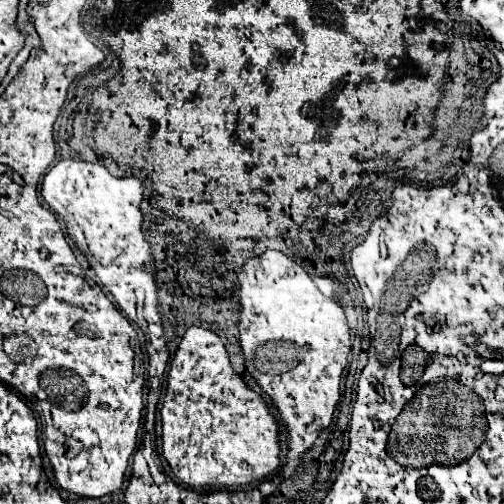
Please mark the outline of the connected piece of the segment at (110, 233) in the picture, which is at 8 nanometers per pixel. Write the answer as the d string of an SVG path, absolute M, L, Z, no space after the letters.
M61 159L57 165L45 175L41 187L43 199L51 205L51 209L63 217L69 237L75 241L79 251L87 257L89 265L93 265L99 281L111 291L121 311L125 311L128 319L142 330L146 338L146 352L149 359L149 375L163 375L169 363L170 354L161 344L163 326L159 305L157 305L157 287L155 287L155 265L151 257L151 249L141 233L141 195L143 187L141 181L135 177L117 179L113 177L101 163L89 161L75 161L75 159Z

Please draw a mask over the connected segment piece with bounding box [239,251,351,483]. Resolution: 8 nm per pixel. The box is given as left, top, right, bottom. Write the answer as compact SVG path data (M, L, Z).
M265 251L263 255L249 259L239 273L239 283L239 339L245 355L245 367L249 375L257 379L261 389L271 395L273 405L289 429L289 451L281 473L275 477L279 483L283 479L289 479L301 467L303 455L313 447L317 431L309 431L309 425L315 419L331 423L333 411L341 399L341 375L347 365L347 353L351 349L349 325L339 301L325 297L317 289L313 277L281 251Z

